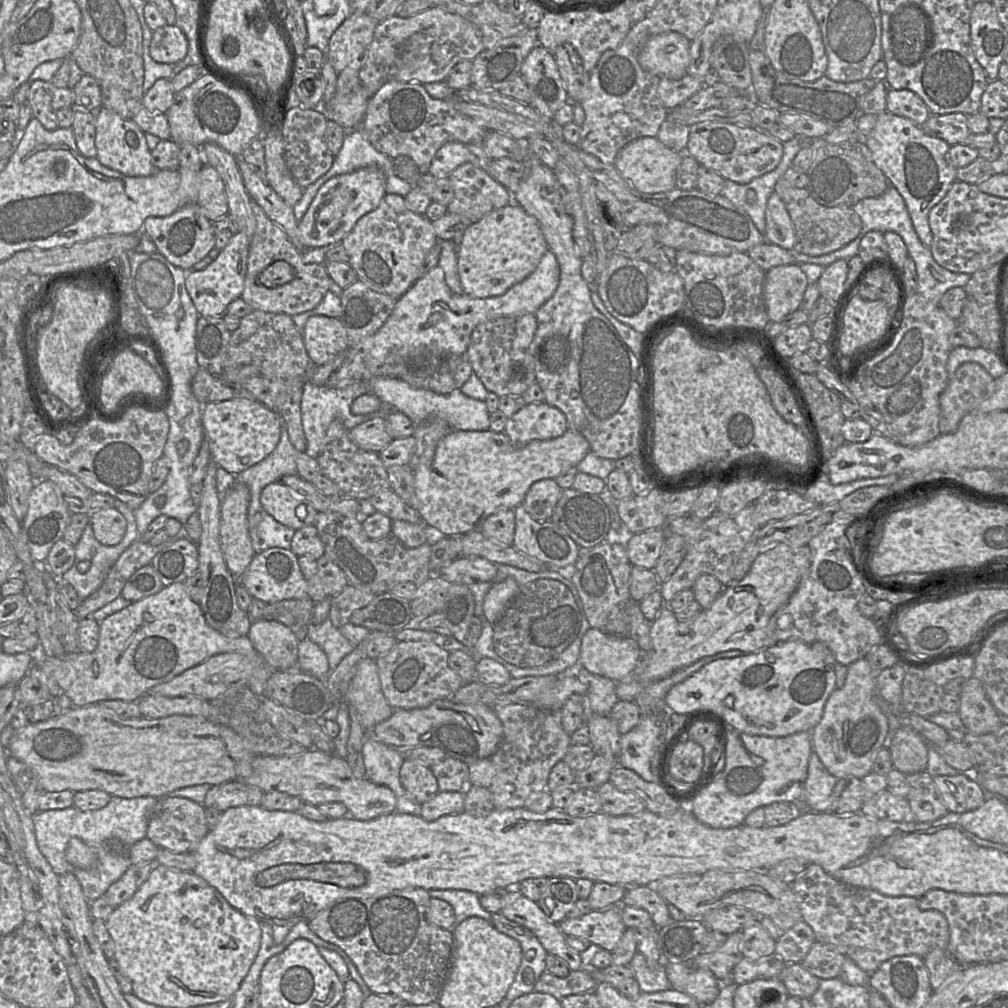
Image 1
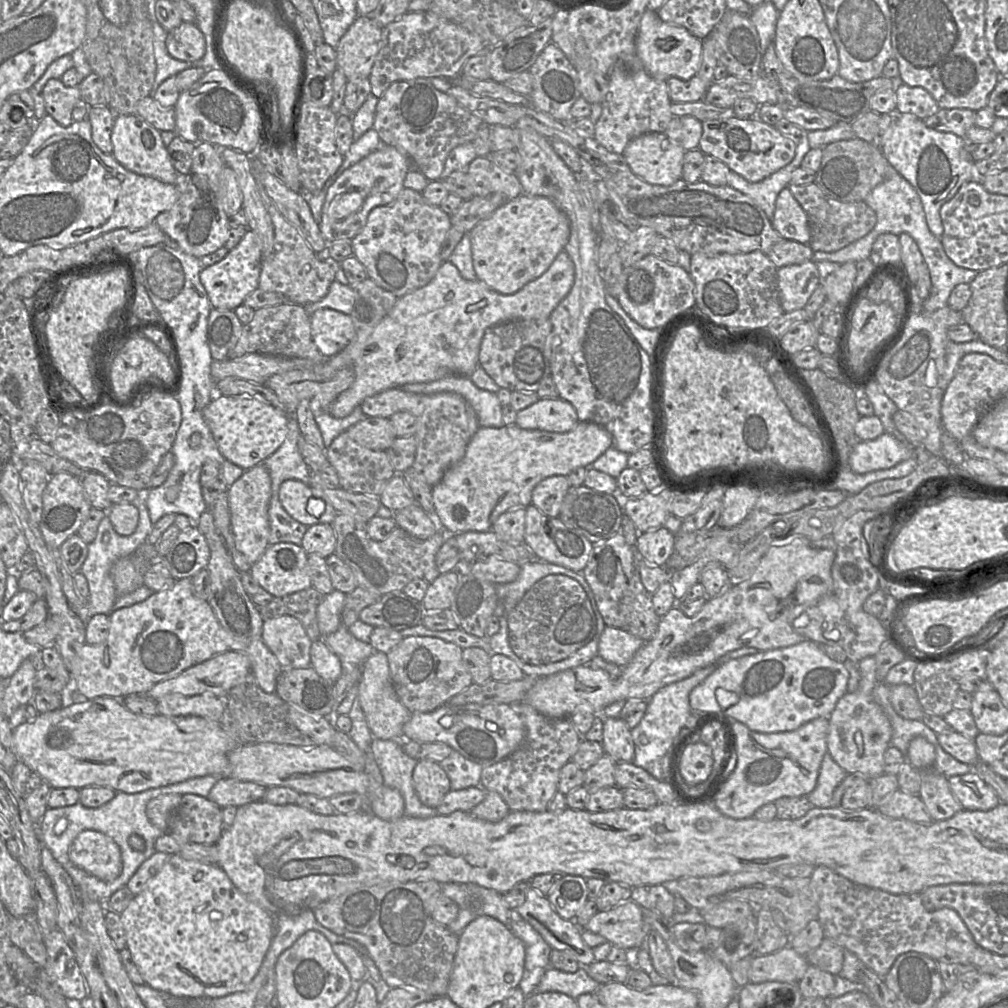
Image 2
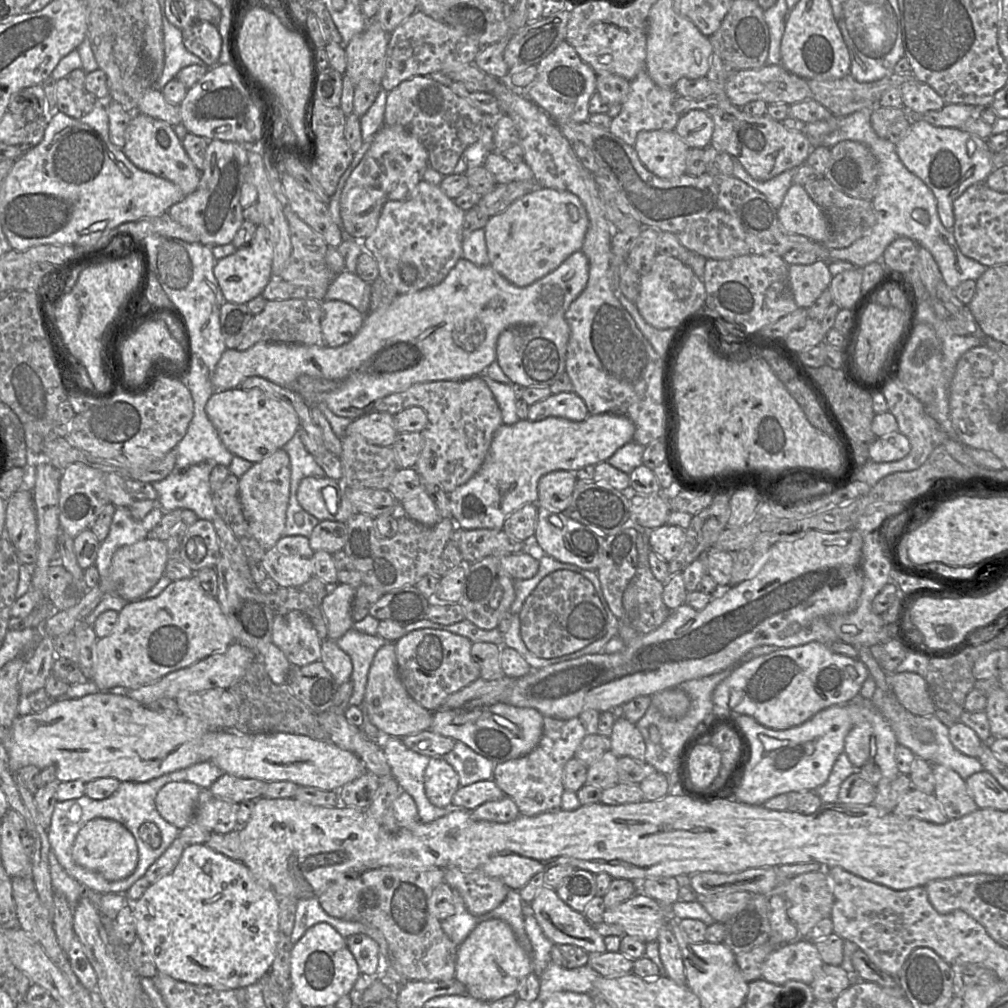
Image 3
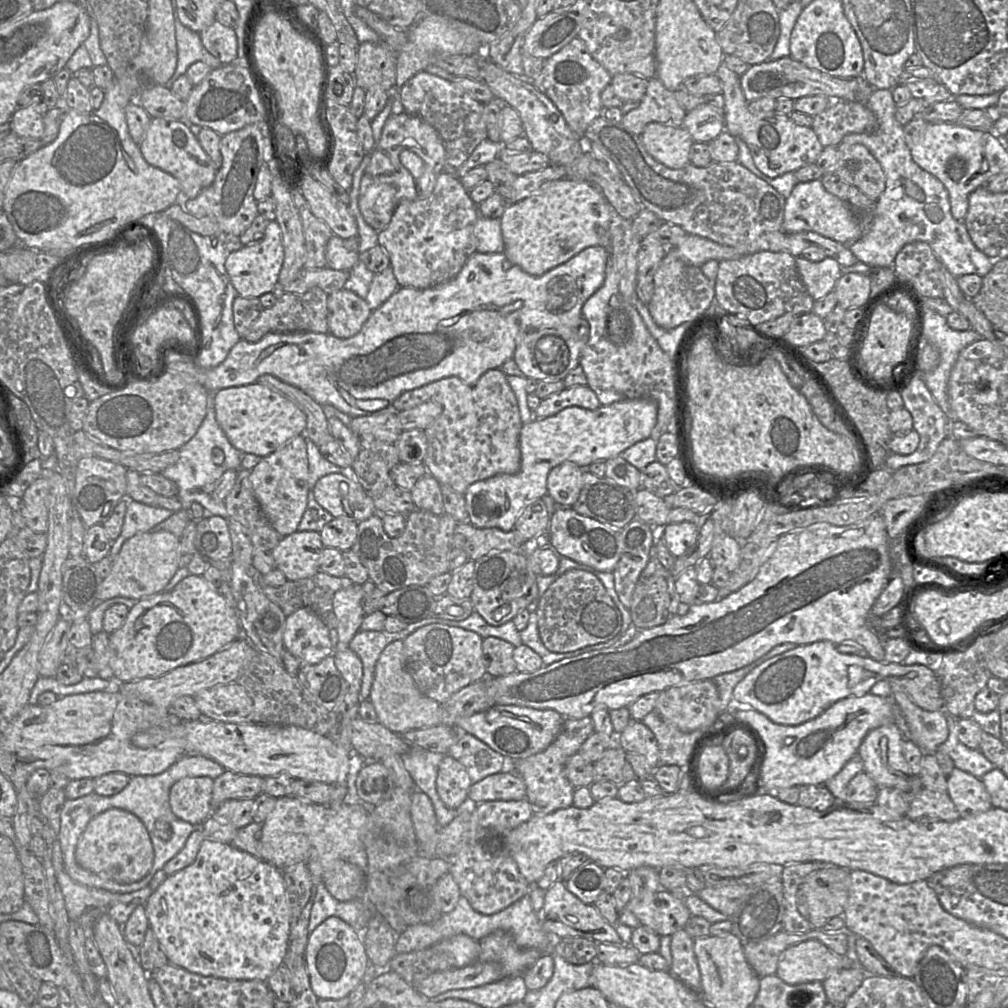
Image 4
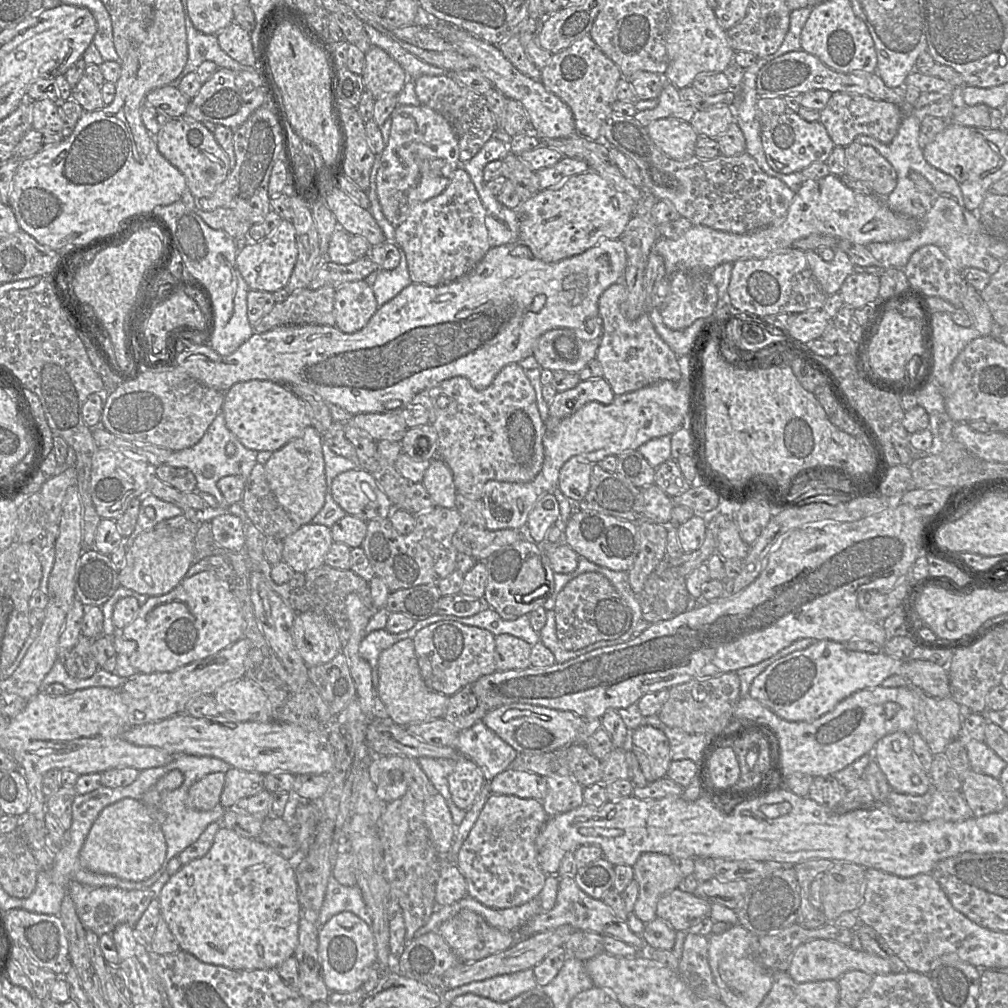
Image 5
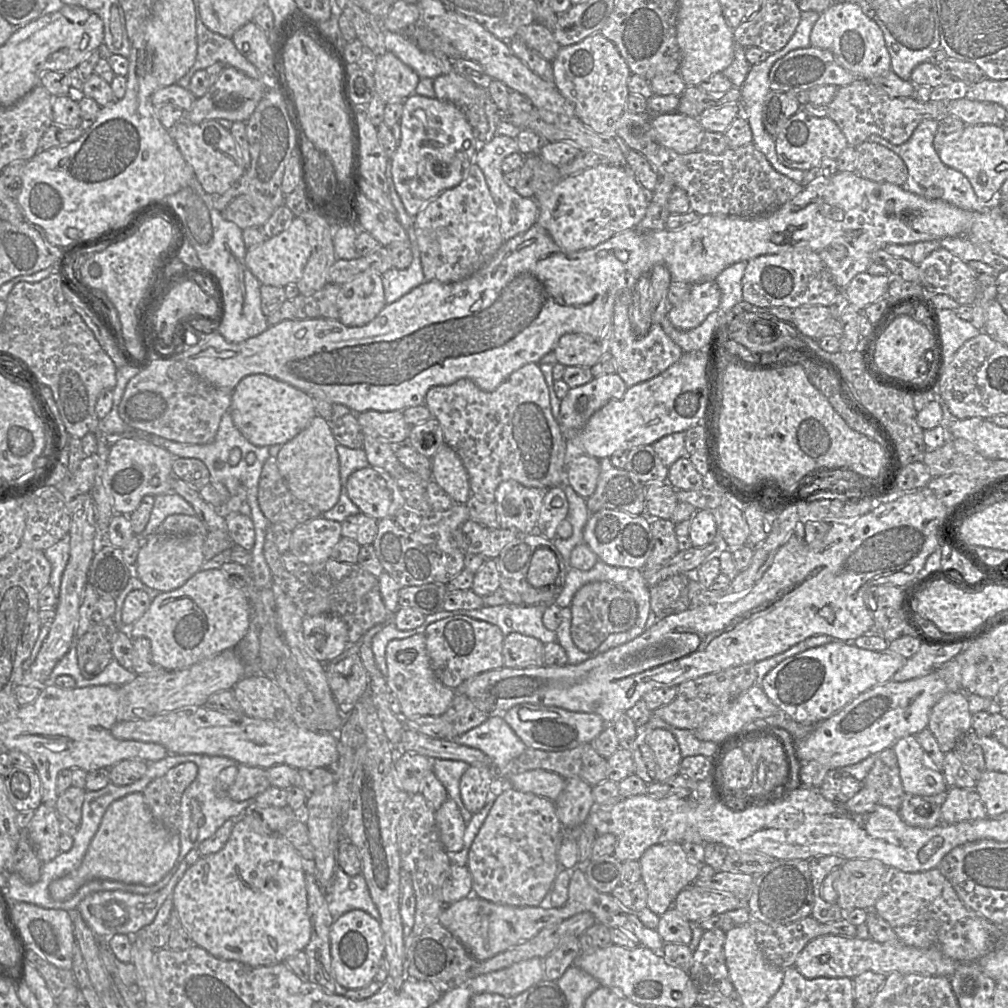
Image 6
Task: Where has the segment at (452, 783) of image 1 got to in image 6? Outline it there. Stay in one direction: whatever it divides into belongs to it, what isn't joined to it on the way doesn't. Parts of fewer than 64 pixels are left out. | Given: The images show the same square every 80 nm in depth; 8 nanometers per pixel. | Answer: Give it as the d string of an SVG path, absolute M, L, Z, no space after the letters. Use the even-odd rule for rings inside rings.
M502 713L491 715L481 725L453 740L484 752L497 776L503 776L504 772L511 773L511 762L528 749L505 721Z

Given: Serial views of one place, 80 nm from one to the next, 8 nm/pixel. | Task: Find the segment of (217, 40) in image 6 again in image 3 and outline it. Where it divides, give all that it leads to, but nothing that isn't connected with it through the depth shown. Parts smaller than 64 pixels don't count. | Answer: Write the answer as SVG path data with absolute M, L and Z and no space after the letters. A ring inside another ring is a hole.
M165 19L162 22L164 37L164 68L155 82L153 89L161 90L167 82L177 77L185 67L194 64L203 64L196 55L189 52L183 43L182 29L171 25Z

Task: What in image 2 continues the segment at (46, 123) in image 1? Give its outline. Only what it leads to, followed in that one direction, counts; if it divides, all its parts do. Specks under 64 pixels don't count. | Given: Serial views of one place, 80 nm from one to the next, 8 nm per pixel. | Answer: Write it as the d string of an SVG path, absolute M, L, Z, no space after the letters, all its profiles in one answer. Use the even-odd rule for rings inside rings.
M50 79L44 85L42 97L46 115L62 126L76 122L72 119L72 111L81 98L78 87L68 87L60 79Z

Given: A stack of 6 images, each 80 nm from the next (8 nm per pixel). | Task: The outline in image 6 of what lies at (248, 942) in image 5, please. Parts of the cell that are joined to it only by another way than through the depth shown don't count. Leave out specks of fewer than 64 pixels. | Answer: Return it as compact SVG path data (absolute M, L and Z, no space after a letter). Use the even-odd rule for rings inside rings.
M247 814L240 820L236 821L231 835L222 849L216 853L201 857L185 871L171 894L173 910L178 915L183 928L195 942L196 946L205 949L211 955L219 959L235 960L253 967L268 966L285 962L297 952L304 950L311 938L312 925L308 913L305 876L306 863L294 846L281 834L274 834L271 832L258 815Z

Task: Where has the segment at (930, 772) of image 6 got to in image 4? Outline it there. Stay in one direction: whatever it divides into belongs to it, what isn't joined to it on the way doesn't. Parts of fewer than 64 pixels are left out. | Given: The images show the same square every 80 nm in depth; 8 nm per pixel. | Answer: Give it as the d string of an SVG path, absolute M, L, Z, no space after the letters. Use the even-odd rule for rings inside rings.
M893 722L871 730L862 741L856 755L863 761L864 772L871 777L878 787L908 790L907 780L914 775L903 756L903 741L902 732Z

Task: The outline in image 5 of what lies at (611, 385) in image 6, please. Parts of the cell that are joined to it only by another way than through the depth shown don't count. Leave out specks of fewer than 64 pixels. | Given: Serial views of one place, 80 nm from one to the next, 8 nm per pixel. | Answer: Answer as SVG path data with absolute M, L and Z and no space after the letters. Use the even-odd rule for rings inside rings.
M604 378L580 381L577 386L558 392L549 403L549 416L566 418L585 404L599 402L607 404L615 398L609 383Z

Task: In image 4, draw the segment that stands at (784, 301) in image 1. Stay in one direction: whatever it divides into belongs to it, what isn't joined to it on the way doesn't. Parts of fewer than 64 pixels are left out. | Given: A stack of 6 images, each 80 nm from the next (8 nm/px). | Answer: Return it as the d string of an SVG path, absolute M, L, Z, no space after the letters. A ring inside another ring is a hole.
M797 257L797 270L810 296L816 301L834 290L841 277L842 266L836 257L826 257L820 262L812 262Z

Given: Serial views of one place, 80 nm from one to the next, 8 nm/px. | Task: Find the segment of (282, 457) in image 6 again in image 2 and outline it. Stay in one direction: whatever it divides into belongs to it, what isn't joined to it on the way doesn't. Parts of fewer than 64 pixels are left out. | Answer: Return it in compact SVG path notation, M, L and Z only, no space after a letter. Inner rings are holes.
M263 463L244 471L228 489L227 498L231 515L234 549L231 558L240 573L250 570L269 546L270 533L268 509L271 499L271 477Z

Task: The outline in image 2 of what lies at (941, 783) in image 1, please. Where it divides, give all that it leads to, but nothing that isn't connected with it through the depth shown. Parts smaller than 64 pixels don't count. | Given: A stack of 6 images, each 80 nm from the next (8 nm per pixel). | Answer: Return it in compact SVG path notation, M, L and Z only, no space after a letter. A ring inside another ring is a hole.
M975 772L948 777L948 783L962 810L988 811L1001 803L995 790Z

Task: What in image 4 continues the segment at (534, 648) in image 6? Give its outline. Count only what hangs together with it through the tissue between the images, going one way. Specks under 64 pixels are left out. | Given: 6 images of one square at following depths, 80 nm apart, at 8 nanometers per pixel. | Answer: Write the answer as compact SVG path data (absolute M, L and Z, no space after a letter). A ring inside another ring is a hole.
M496 637L483 639L482 651L486 660L486 678L497 678L516 672L514 649L513 644Z

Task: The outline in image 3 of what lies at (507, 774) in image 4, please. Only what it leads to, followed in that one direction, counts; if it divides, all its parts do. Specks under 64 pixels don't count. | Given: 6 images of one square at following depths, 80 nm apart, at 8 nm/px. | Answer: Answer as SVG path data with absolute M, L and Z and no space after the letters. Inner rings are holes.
M488 779L468 786L460 786L453 795L450 808L473 810L485 802L503 797L505 797L503 791L492 779Z

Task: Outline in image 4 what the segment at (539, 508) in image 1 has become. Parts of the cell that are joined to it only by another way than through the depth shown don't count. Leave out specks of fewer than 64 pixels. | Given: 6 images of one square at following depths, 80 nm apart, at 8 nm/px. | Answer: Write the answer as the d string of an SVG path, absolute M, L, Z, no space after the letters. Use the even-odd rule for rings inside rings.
M570 461L554 467L547 477L547 494L559 506L572 506L583 486L581 467Z

